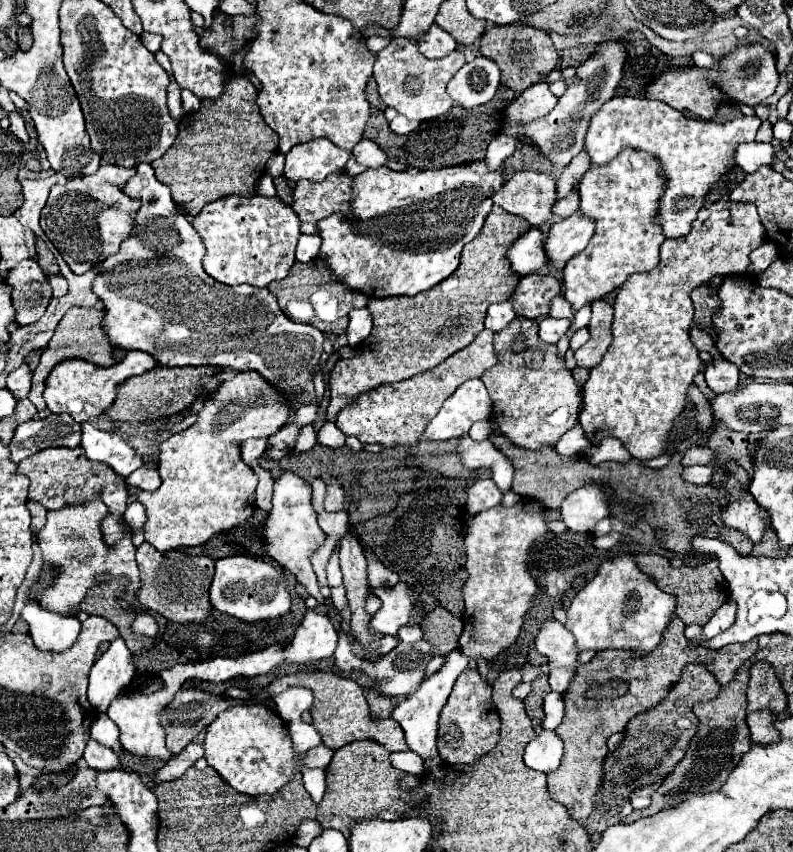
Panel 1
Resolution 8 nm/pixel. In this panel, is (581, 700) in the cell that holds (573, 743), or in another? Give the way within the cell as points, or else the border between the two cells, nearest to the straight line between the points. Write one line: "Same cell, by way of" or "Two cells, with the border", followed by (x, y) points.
Same cell, by way of (586, 723)

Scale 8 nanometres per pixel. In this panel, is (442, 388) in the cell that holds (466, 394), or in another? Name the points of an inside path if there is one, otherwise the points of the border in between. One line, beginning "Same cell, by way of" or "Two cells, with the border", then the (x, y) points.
Two cells, with the border (419, 441), (425, 427), (442, 409), (444, 402), (464, 382), (472, 378), (481, 378)

